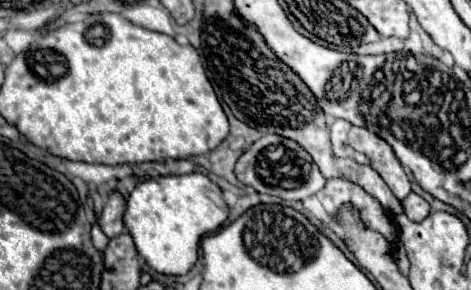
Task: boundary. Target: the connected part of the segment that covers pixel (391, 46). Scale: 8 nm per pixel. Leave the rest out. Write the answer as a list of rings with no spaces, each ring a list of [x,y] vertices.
[[[381,38],[377,42],[353,48],[353,52],[359,52],[359,54],[389,54],[389,52],[399,52],[399,50],[403,50],[403,40],[399,38]]]

